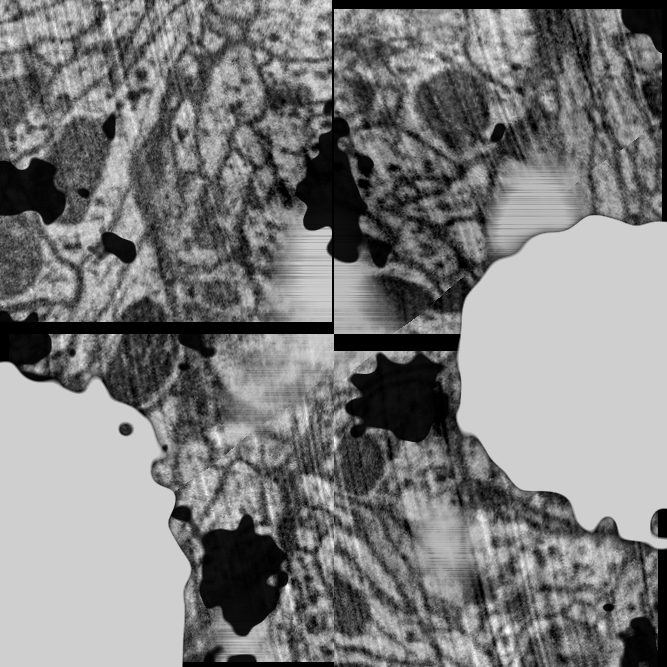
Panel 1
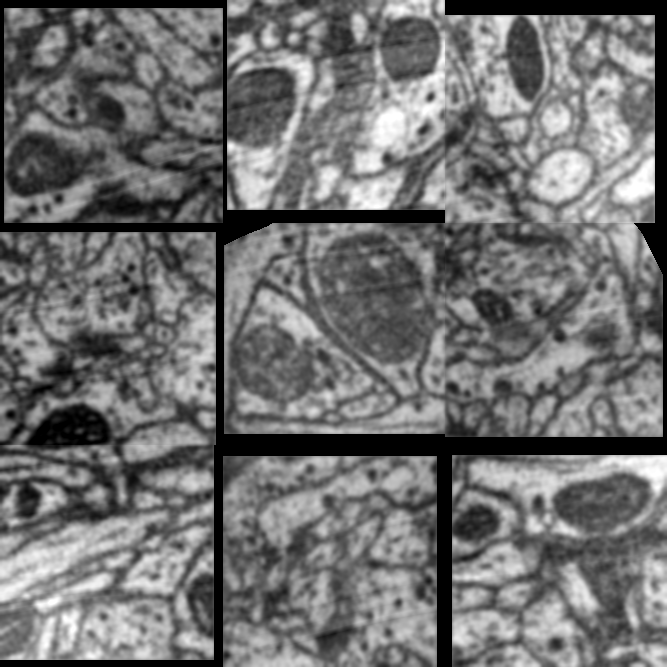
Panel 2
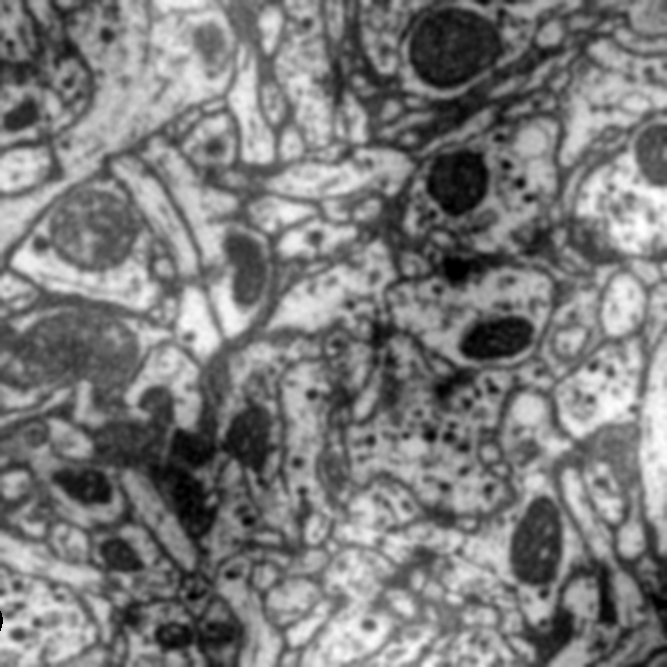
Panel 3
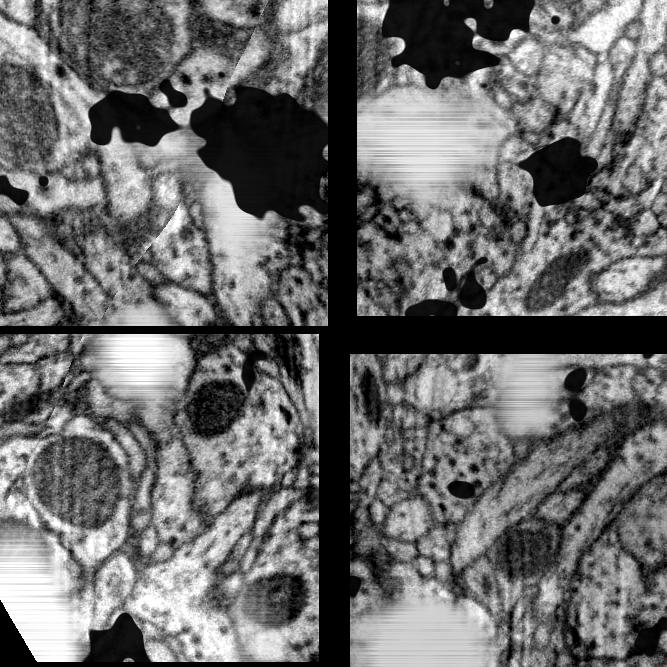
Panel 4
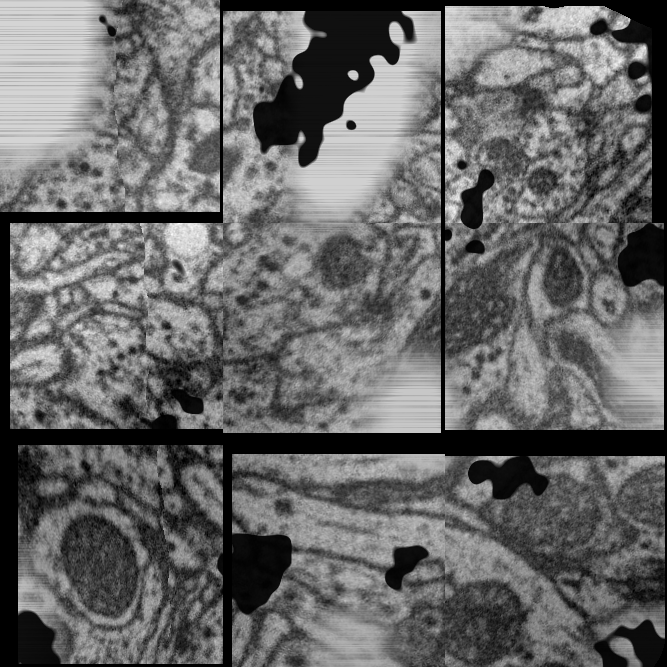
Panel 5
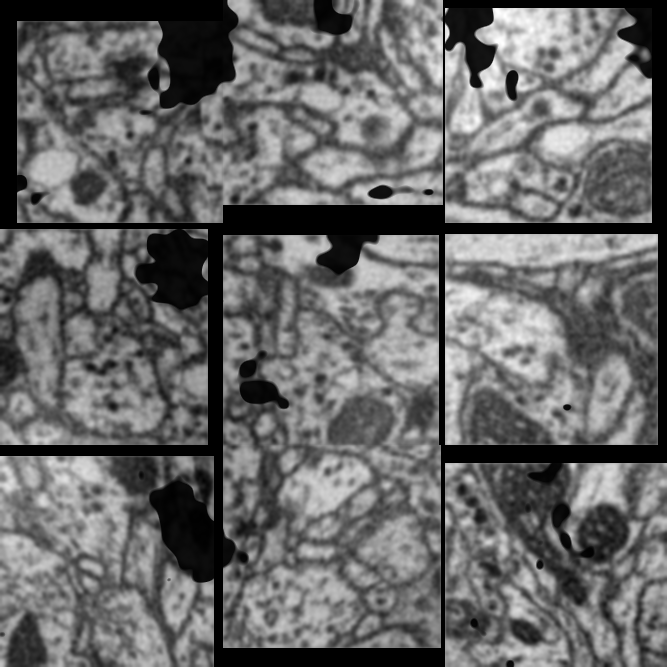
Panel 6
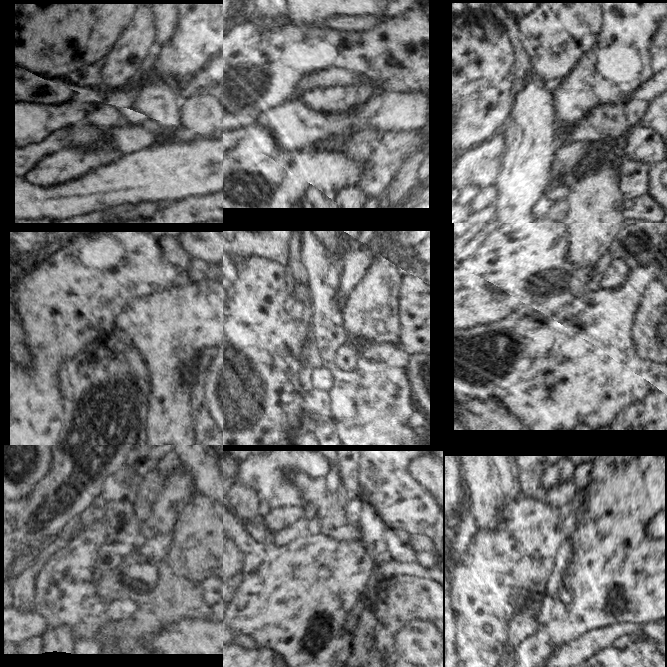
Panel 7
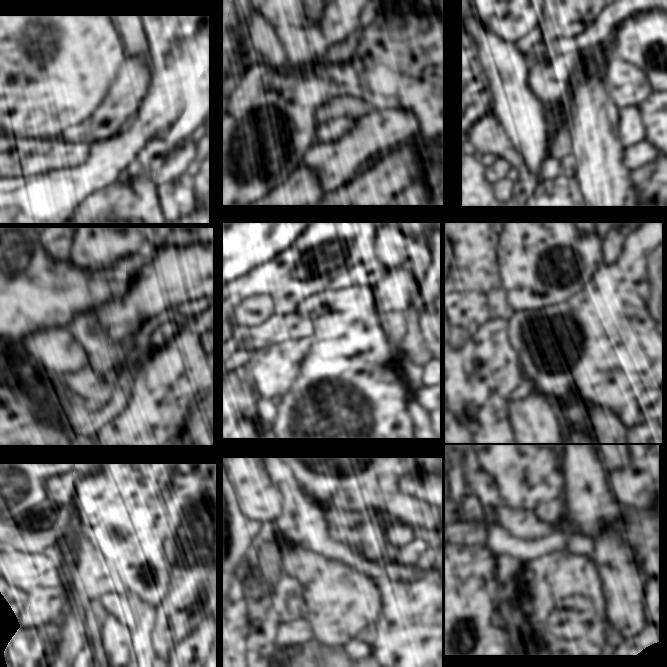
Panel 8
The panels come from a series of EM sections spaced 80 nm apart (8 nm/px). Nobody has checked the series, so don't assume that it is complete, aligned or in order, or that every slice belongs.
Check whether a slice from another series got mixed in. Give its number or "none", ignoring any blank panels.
none

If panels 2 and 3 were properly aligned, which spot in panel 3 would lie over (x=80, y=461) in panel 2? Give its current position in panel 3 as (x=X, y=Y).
(x=586, y=544)

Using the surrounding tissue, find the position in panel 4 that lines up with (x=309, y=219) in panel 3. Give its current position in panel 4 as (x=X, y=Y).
(x=159, y=262)

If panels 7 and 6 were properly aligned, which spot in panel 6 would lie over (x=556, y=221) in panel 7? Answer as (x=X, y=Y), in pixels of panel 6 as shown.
(x=70, y=307)

